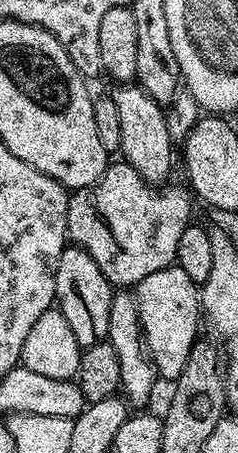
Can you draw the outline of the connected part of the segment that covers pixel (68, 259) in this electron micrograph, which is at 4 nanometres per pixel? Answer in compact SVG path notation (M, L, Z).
M67 246L60 254L60 262L56 270L56 290L54 298L56 307L64 314L64 319L68 322L68 326L72 330L72 334L76 334L76 342L83 349L88 346L96 346L101 340L108 337L108 310L112 306L112 298L115 289L108 282L108 278L104 278L104 274L100 274L100 266L96 266L96 262L92 262L92 254L88 254L85 248L77 246Z

